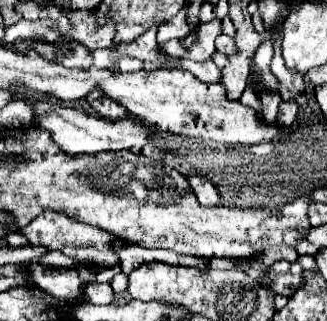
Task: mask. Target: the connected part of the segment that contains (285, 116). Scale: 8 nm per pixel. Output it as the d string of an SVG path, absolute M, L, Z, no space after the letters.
M281 102L279 104L279 122L283 128L289 128L293 126L293 122L297 120L297 112L299 112L299 106L295 106L293 102Z

